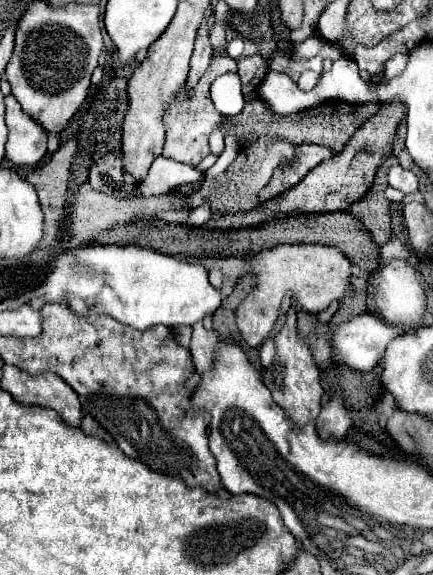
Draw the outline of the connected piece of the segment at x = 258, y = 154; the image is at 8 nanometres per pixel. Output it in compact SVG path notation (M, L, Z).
M260 138L254 142L254 146L242 148L236 156L236 160L226 168L226 172L216 178L216 180L204 180L202 188L188 198L190 208L196 208L202 204L206 198L212 202L212 212L216 214L236 214L236 212L248 212L258 206L258 192L268 184L274 168L282 164L284 160L294 158L294 144L286 140L270 140L270 138Z

